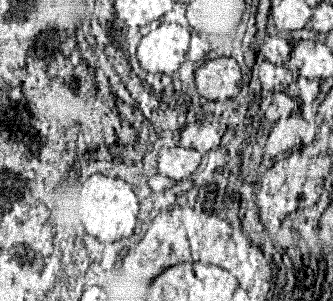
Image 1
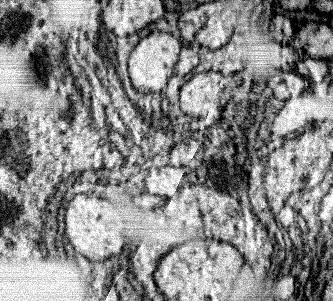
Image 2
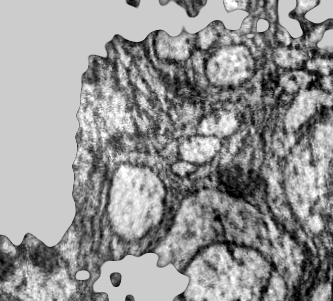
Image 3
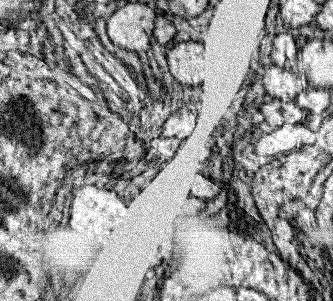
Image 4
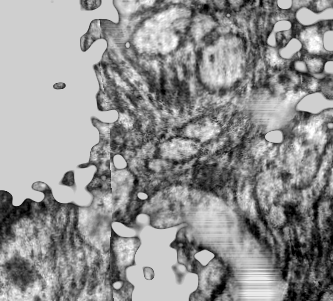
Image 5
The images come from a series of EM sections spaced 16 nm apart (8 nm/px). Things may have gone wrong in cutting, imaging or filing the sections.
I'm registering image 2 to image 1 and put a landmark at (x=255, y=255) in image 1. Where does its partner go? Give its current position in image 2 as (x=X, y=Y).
(x=260, y=233)

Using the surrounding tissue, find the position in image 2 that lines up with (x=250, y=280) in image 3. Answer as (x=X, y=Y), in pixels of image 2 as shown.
(x=221, y=275)

